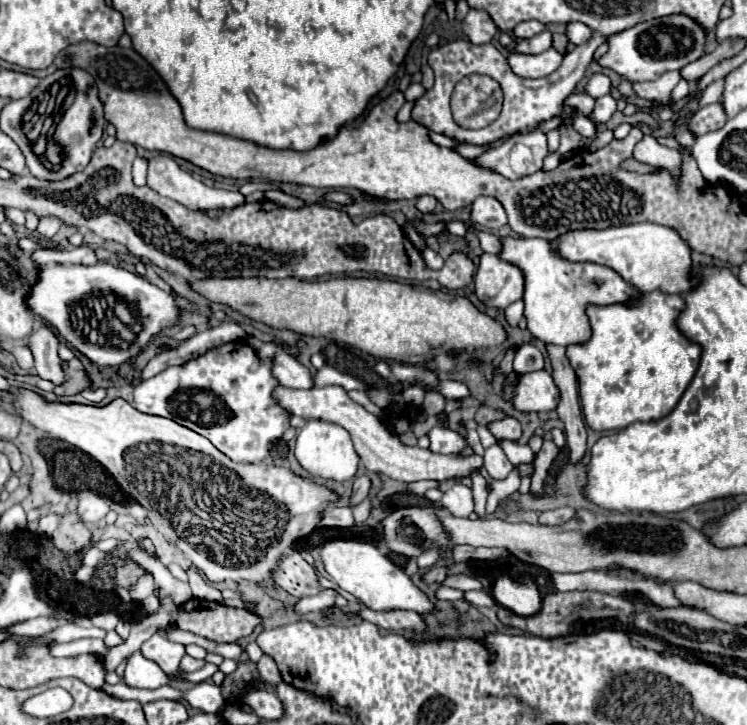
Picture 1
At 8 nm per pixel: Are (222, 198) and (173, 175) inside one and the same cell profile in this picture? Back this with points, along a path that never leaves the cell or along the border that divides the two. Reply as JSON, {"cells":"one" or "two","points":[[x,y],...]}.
{"cells":"one","points":[[196,195]]}

